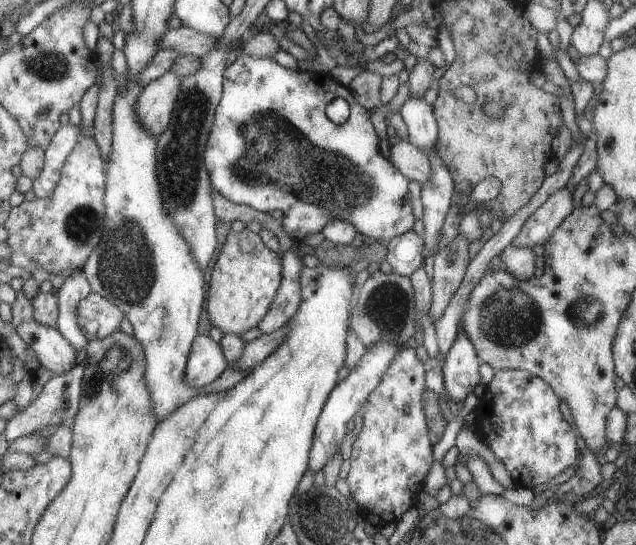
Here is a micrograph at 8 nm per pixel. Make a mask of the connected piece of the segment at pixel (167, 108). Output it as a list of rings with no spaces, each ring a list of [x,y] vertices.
[[[170,70],[150,80],[136,98],[134,114],[138,124],[152,136],[158,136],[170,122],[182,77]]]

